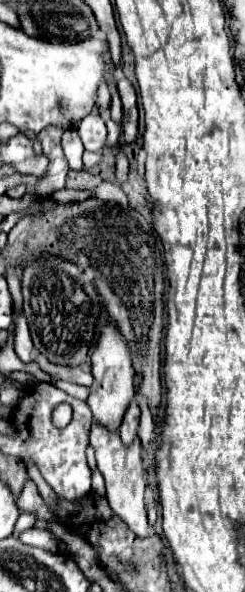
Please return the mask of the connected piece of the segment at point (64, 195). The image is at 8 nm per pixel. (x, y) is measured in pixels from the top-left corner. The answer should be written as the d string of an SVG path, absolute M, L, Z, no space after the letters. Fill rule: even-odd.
M61 189L61 191L55 191L57 193L57 203L63 203L63 201L81 201L85 197L91 197L91 191L73 191L73 189Z

